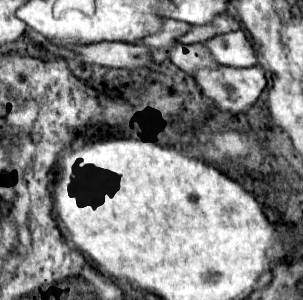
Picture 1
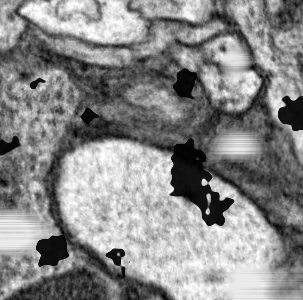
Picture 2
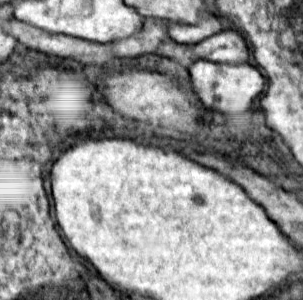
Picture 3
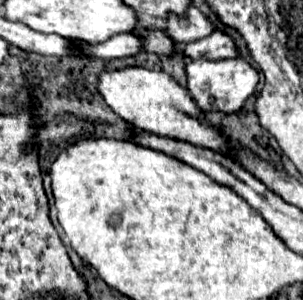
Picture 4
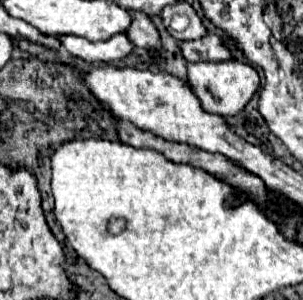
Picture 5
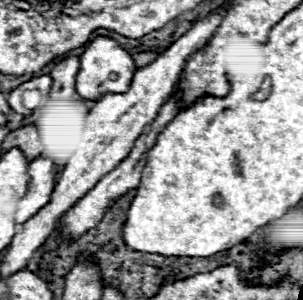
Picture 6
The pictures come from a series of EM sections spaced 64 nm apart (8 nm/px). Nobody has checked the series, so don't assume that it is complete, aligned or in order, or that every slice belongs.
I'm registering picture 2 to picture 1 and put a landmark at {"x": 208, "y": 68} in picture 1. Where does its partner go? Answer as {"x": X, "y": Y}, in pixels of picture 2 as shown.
{"x": 212, "y": 71}

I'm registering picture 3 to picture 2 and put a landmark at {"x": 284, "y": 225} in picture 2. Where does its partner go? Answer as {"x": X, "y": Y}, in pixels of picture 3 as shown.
{"x": 283, "y": 222}

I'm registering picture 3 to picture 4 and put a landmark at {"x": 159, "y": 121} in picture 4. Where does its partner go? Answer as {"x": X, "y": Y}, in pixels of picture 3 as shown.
{"x": 162, "y": 122}

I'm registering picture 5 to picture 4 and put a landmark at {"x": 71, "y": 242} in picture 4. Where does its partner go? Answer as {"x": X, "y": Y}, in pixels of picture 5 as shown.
{"x": 71, "y": 243}

